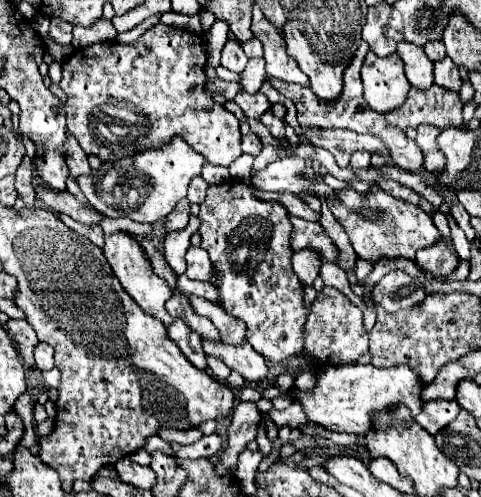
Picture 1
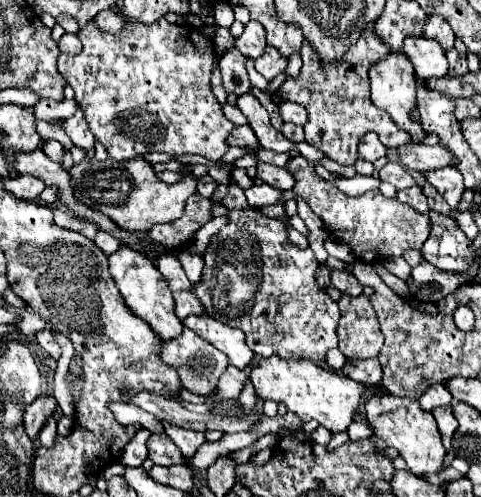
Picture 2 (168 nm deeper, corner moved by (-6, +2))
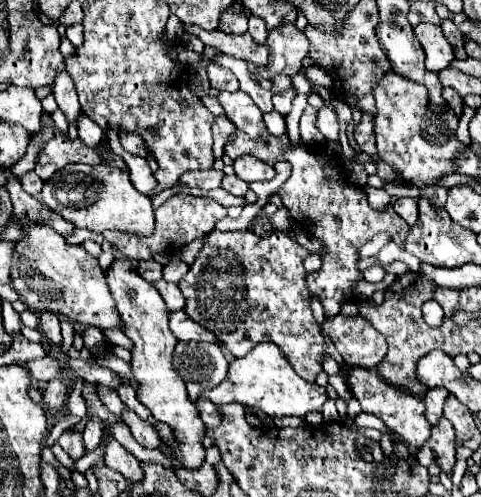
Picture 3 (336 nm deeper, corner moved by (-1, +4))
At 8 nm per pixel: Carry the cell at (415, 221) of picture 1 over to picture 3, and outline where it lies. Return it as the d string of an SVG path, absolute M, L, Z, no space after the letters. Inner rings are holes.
M235 130L225 144L225 154L233 160L237 156L251 154L271 166L281 160L291 164L291 176L277 190L277 194L281 196L281 202L289 210L291 218L305 232L309 232L313 238L325 244L327 252L321 258L323 266L319 268L319 272L307 274L307 284L309 284L309 292L321 298L327 318L341 314L341 304L355 300L353 288L363 278L357 268L358 251L361 246L379 232L397 234L401 230L403 232L411 230L407 224L401 228L401 218L393 212L393 208L385 212L373 210L361 186L351 182L351 178L347 176L347 168L341 164L337 156L329 154L325 148L311 148L303 142L293 146L287 132L283 136L273 136L269 132L263 132L259 138L253 140L245 132Z

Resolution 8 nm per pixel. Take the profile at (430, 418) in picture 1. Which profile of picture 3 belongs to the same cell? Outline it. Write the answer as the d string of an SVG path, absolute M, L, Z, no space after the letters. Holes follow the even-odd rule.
M441 418L437 426L431 428L429 440L417 452L417 462L421 466L439 466L443 472L451 472L457 458L455 458L455 432L447 418Z

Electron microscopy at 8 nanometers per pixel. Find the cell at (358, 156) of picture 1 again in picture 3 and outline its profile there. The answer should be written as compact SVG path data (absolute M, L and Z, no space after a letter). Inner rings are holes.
M363 112L361 122L355 126L355 140L361 146L361 150L367 152L369 156L377 154L375 140L373 140L373 118L371 118L371 114Z

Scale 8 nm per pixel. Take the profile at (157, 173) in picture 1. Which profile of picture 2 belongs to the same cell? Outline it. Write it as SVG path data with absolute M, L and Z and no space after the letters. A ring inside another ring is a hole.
M96 158L82 160L80 164L74 164L70 168L72 176L72 188L76 192L76 198L90 208L96 208L108 218L112 218L118 226L124 226L126 230L134 232L148 232L154 224L172 222L182 216L186 200L196 192L198 178L192 174L188 164L182 164L180 168L180 180L174 184L166 184L158 178L154 172L154 166L146 162L144 158L132 158L116 162L112 158L100 162Z

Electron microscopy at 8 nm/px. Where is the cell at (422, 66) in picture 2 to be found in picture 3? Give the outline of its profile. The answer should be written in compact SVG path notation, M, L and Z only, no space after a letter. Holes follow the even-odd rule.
M419 24L413 28L415 36L419 38L427 58L425 58L425 66L433 72L439 72L443 68L449 66L449 62L455 58L453 48L449 44L449 40L445 38L441 26L435 24Z

